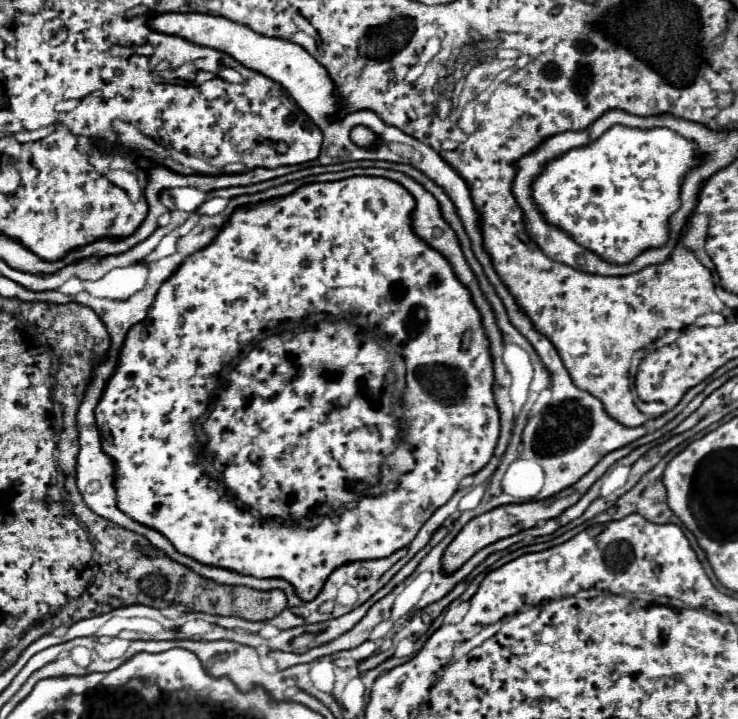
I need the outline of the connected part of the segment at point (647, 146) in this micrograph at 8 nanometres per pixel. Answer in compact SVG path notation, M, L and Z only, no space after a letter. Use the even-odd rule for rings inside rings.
M614 125L596 141L574 147L548 161L532 183L532 199L546 223L566 231L578 245L596 253L600 259L626 265L646 249L664 247L670 239L670 217L680 209L680 187L690 169L702 163L702 151L694 141L686 141L672 129L636 129Z

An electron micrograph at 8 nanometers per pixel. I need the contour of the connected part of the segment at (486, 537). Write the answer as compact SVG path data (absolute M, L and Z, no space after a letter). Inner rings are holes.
M674 417L668 425L664 425L662 429L644 435L642 439L634 441L634 443L628 445L626 449L622 449L622 451L616 449L616 451L608 453L608 455L606 455L600 463L596 463L580 481L576 481L576 485L572 485L572 487L568 487L568 489L564 489L564 491L560 491L560 493L548 497L548 505L546 505L546 501L528 501L528 503L520 503L520 505L502 505L502 507L496 507L496 509L492 509L492 511L486 511L486 513L474 517L472 521L468 521L468 523L464 525L464 529L462 529L462 531L456 535L456 539L448 545L448 549L446 549L444 557L442 557L442 567L444 567L444 571L448 571L448 573L456 571L456 569L462 567L476 551L480 551L482 547L486 547L486 545L490 545L490 543L496 543L498 539L504 539L504 537L516 535L516 533L520 533L520 531L524 531L524 529L530 529L530 527L534 527L538 521L556 519L556 517L558 517L560 513L564 513L568 507L572 507L574 503L578 503L578 499L590 489L590 485L592 485L594 481L598 481L598 479L606 473L606 469L608 469L612 463L616 463L622 455L626 455L630 449L636 449L636 447L640 447L640 445L644 445L644 443L650 443L650 441L662 437L664 433L672 431L674 427L676 427L676 417ZM618 453L620 453L620 455L618 455Z

